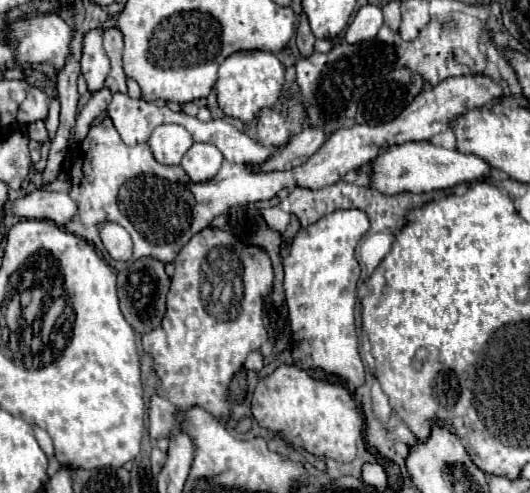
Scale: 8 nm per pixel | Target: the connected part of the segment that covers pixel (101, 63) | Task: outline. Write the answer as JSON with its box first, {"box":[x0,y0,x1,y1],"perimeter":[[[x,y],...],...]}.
{"box":[81,30,109,92],"perimeter":[[[91,30],[85,34],[85,52],[81,58],[81,72],[85,74],[89,92],[97,92],[103,88],[105,76],[109,72],[109,60],[101,46],[99,30]]]}

